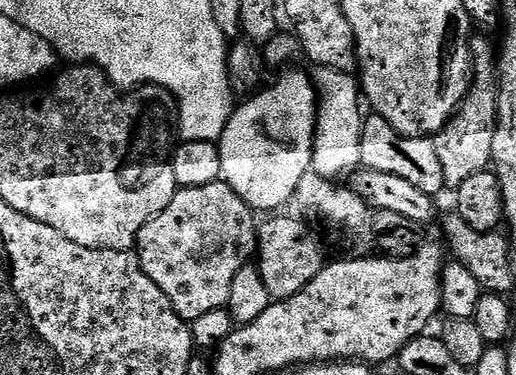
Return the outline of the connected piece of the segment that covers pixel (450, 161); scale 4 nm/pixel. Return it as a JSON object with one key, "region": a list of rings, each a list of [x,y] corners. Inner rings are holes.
{"region":[[[473,37],[470,42],[470,81],[468,95],[460,101],[452,119],[434,135],[438,148],[438,161],[442,164],[444,185],[461,186],[470,176],[489,169],[492,165],[494,128],[498,120],[498,92],[496,91],[496,56],[494,46],[482,38]]]}

